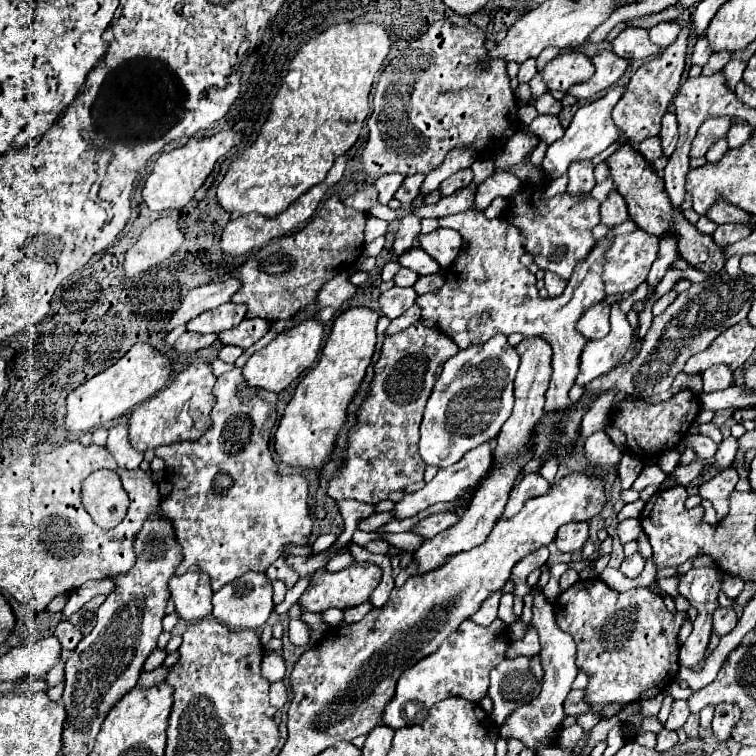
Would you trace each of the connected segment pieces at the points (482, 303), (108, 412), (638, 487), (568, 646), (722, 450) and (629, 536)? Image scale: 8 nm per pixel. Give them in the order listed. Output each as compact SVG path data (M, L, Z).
M460 212L454 216L438 218L438 226L452 228L470 242L470 250L458 262L454 262L446 274L448 282L432 294L416 298L416 304L422 308L422 320L426 326L442 326L442 330L458 344L458 348L470 348L474 344L484 344L496 334L510 336L520 332L524 336L544 336L554 350L552 356L552 376L546 390L546 414L566 412L572 408L568 390L574 386L574 380L580 372L580 356L588 338L582 336L576 328L580 316L594 304L604 300L604 284L600 280L600 270L604 262L604 250L608 248L610 238L598 240L592 248L592 254L568 280L566 290L556 298L540 300L536 290L536 276L522 266L520 258L524 250L524 236L516 226L506 224L502 218L488 220L482 212Z
M136 342L116 364L86 380L82 386L68 394L68 414L66 414L66 430L70 432L88 432L98 428L104 422L116 420L140 402L148 400L156 392L160 392L172 376L172 362L166 354L152 348L150 342Z
M652 464L652 466L644 466L642 472L638 474L638 478L634 480L632 490L642 492L646 486L660 486L660 484L664 482L664 478L666 478L666 474L664 474L656 464Z
M534 586L532 596L534 596L534 604L532 604L532 622L530 624L538 630L540 646L542 646L542 650L540 650L540 664L544 668L542 692L528 706L522 706L520 710L516 710L516 714L512 714L512 718L508 718L500 726L500 738L518 738L528 748L536 748L538 742L544 742L544 744L554 744L556 742L556 738L560 736L560 730L562 730L562 720L566 718L564 710L562 710L562 702L568 696L568 692L572 690L572 682L578 674L578 668L574 664L574 660L576 660L576 642L572 640L570 634L562 632L556 626L552 604L544 598L542 588Z
M728 436L726 440L722 440L720 442L720 446L718 446L718 452L716 452L716 462L714 464L710 464L710 466L706 466L704 470L702 470L702 476L706 476L712 468L728 468L732 462L734 462L734 456L736 456L736 450L738 450L738 444L736 444L736 438L734 436Z
M636 518L624 520L618 526L618 536L620 536L622 544L626 544L630 540L636 540L640 534L642 534L642 526L640 526L640 520L636 520Z

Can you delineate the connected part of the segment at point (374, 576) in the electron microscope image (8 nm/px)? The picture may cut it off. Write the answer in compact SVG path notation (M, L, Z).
M354 562L348 568L338 570L338 572L320 570L312 576L298 604L306 612L324 612L328 608L350 608L350 606L366 602L370 594L374 592L374 588L380 584L380 580L382 580L382 568L376 566L374 562Z

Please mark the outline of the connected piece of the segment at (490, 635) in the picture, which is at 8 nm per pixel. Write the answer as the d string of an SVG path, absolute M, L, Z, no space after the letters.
M470 618L464 620L458 626L458 632L452 632L434 654L422 658L420 662L404 670L404 674L400 674L396 686L396 698L388 704L388 710L384 710L382 722L392 726L394 730L418 724L420 720L424 720L426 712L434 704L450 696L460 696L470 702L480 702L488 692L488 674L500 662L506 660L508 646L510 646L508 626L500 618L496 618L490 626L478 626Z

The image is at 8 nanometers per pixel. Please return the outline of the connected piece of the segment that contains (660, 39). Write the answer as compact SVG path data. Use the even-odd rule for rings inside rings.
M662 22L662 24L656 24L650 28L650 40L654 44L658 44L660 48L670 46L678 34L680 34L680 26L674 22Z

